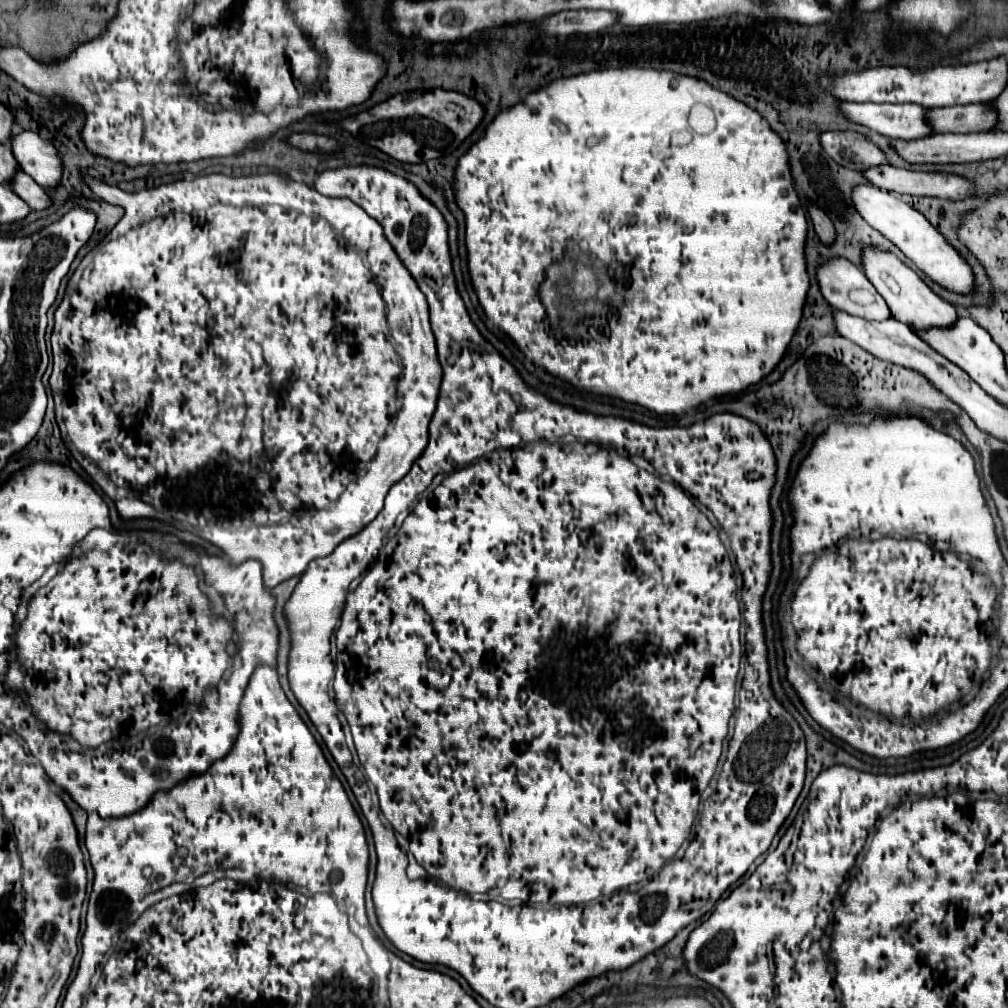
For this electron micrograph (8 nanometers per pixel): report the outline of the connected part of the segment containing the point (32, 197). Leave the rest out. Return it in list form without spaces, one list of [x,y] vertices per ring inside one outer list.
[[[16,170],[14,176],[6,182],[6,186],[8,186],[14,194],[18,194],[18,196],[20,196],[30,208],[34,208],[34,210],[42,210],[42,208],[48,206],[48,196],[46,196],[44,188],[38,186],[38,184],[36,184],[26,172],[22,172],[22,170]]]

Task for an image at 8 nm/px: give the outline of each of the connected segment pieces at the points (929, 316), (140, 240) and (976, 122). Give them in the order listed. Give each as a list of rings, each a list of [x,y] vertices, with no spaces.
[[[866,246],[866,250],[862,250],[862,270],[866,278],[874,284],[878,294],[886,300],[896,320],[902,320],[904,324],[916,328],[950,326],[952,322],[958,320],[956,308],[946,300],[942,300],[938,294],[934,294],[932,288],[912,268],[908,268],[896,254],[882,250],[878,246]]]
[[[214,172],[136,194],[122,192],[90,174],[84,174],[84,182],[96,196],[120,204],[126,216],[122,224],[116,224],[96,250],[82,260],[68,280],[64,300],[54,312],[56,324],[50,338],[54,370],[50,374],[50,388],[64,444],[84,472],[114,500],[122,520],[150,518],[186,528],[214,544],[232,566],[256,560],[262,564],[262,578],[268,590],[294,576],[302,576],[312,560],[332,554],[340,542],[356,536],[380,514],[388,488],[404,478],[428,446],[428,424],[436,410],[442,366],[436,354],[430,308],[424,294],[386,240],[384,228],[368,216],[362,206],[350,198],[328,198],[314,186],[296,182],[286,174],[226,176]]]
[[[986,104],[926,108],[926,124],[934,132],[986,132],[996,124],[996,112]]]

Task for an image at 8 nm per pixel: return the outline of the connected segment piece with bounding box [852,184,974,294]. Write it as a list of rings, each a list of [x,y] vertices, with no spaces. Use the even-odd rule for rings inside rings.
[[[860,184],[860,186],[852,188],[852,206],[856,208],[856,212],[872,228],[876,228],[888,240],[892,240],[934,282],[946,286],[948,290],[962,292],[962,294],[966,294],[968,290],[972,290],[974,278],[972,278],[970,266],[958,256],[958,252],[946,242],[946,238],[918,210],[914,210],[910,204],[906,204],[904,200],[892,196],[886,190]]]

